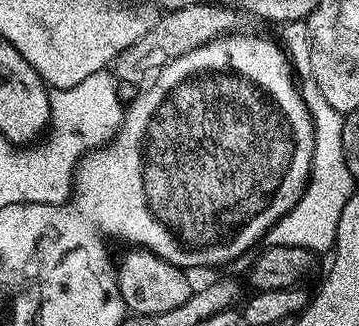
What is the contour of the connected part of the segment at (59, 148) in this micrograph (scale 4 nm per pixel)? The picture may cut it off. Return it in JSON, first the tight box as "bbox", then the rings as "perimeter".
{"bbox":[49,69,123,167],"perimeter":[[[108,69],[95,72],[87,76],[79,84],[75,84],[66,90],[53,90],[49,96],[49,120],[51,123],[51,134],[53,130],[53,150],[57,153],[57,158],[65,166],[76,167],[90,152],[104,147],[113,141],[117,136],[117,131],[121,128],[123,121],[123,102],[117,95],[117,82],[109,75]]]}

